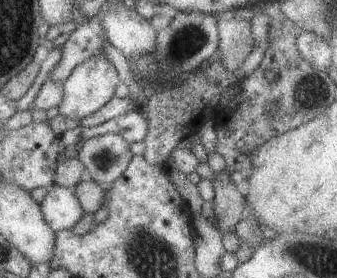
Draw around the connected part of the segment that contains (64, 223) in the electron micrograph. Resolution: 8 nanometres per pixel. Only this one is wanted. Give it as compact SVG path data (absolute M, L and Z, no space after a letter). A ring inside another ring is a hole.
M51 184L47 194L39 204L43 220L56 231L71 229L80 220L84 212L79 200L71 189Z

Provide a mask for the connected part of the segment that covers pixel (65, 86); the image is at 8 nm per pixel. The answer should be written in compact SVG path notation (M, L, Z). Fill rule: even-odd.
M93 54L85 62L81 62L73 68L69 76L62 82L63 96L58 104L58 114L66 120L67 128L71 129L77 125L77 120L97 112L103 104L107 104L113 96L115 87L119 84L116 67L104 54Z

